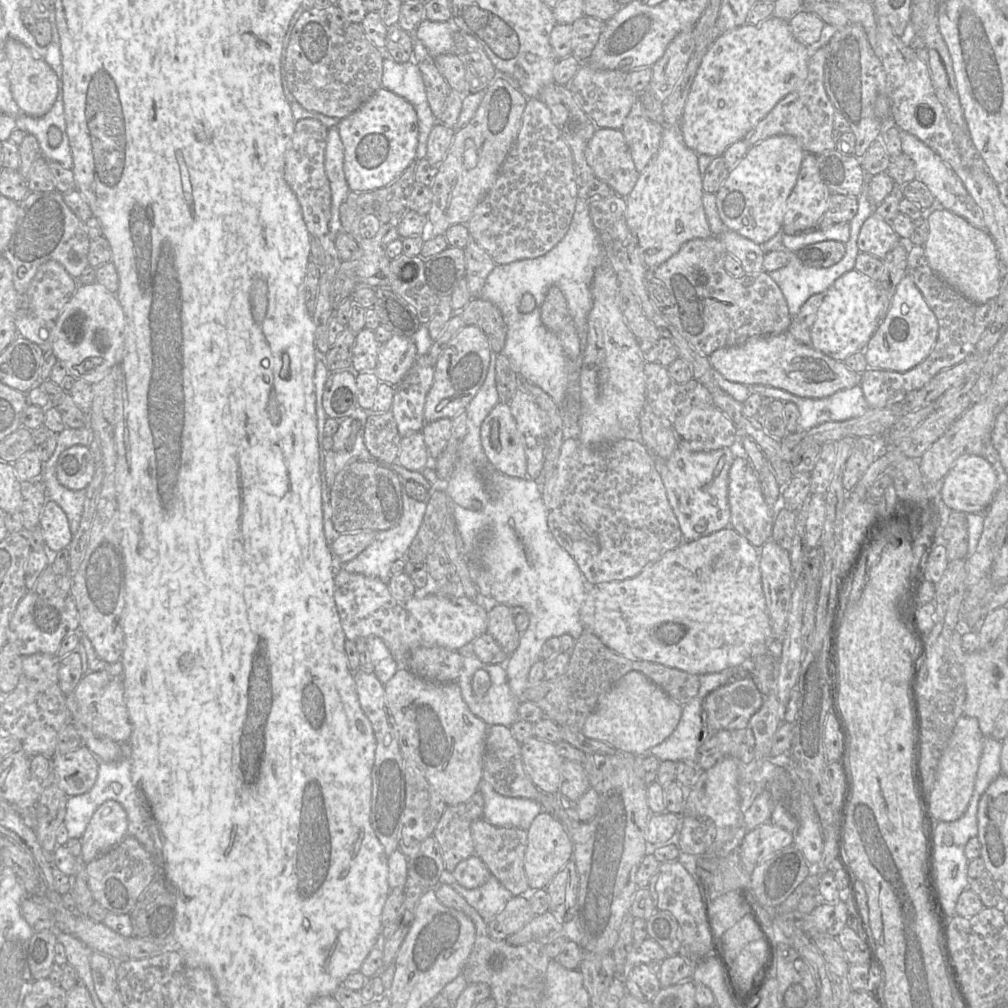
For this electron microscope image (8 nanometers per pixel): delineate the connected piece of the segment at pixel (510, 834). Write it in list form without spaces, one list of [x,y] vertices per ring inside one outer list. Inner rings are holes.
[[[483,818],[474,820],[470,829],[475,855],[485,863],[491,875],[495,876],[513,896],[528,895],[531,891],[524,869],[527,831],[517,827],[497,827]]]

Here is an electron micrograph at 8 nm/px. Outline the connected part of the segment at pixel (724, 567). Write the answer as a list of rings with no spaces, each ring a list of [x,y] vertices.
[[[730,525],[697,540],[680,544],[659,559],[647,564],[639,574],[632,578],[589,586],[580,609],[580,620],[583,627],[593,632],[604,645],[624,657],[660,663],[696,675],[737,669],[742,665],[747,665],[757,655],[773,651],[773,649],[778,650],[779,646],[779,642],[774,642],[772,639],[770,618],[762,587],[759,548],[753,546]]]

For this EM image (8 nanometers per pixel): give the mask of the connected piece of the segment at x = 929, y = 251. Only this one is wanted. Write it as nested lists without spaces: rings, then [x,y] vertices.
[[[936,208],[928,214],[926,220],[929,236],[923,247],[934,273],[975,304],[996,299],[1001,284],[1001,265],[988,231],[972,226],[964,218],[944,208]]]

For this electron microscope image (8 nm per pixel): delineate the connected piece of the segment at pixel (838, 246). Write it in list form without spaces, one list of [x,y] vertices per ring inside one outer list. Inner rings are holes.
[[[827,240],[802,247],[796,255],[806,266],[828,268],[838,263],[845,255],[845,251],[844,243]]]

